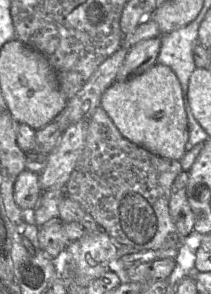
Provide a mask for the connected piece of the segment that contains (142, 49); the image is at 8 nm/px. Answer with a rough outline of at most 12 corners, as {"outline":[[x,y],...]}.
{"outline":[[161,37],[130,48],[116,81],[134,78],[156,64]]}

